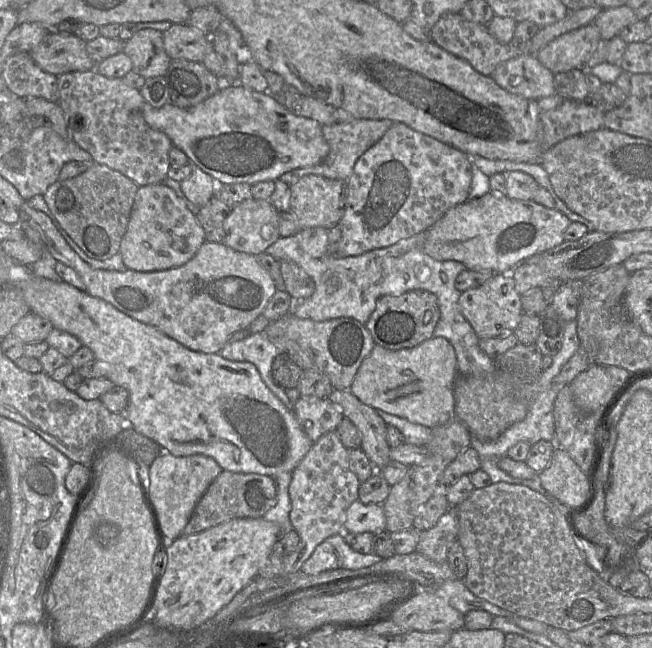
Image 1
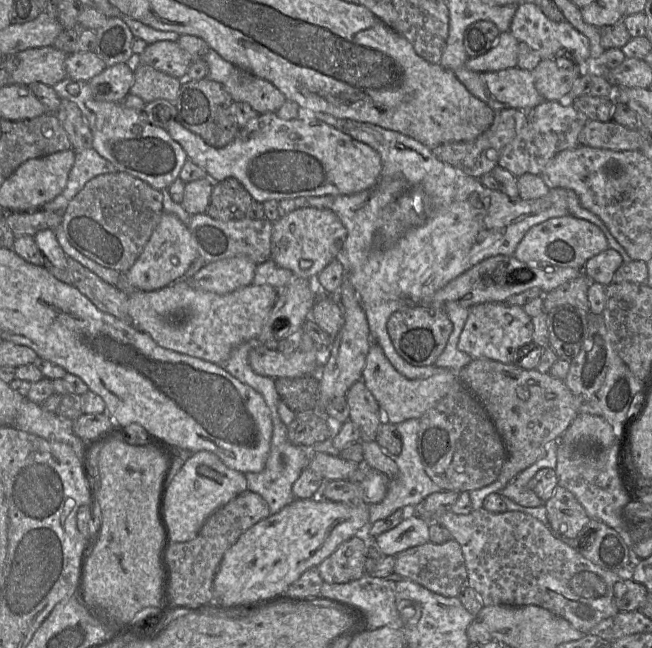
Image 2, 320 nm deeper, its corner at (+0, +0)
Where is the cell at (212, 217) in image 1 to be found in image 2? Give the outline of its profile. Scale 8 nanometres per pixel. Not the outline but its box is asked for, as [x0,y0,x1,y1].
[206,178,254,221]

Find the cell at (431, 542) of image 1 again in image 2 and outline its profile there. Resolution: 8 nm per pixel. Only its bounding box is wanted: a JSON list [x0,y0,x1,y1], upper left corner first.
[394,539,468,597]

